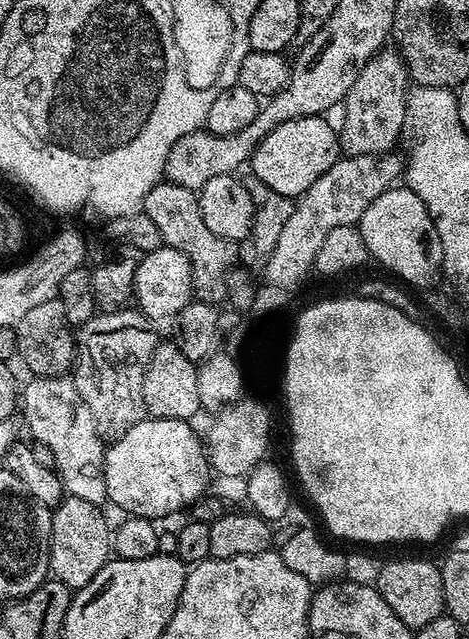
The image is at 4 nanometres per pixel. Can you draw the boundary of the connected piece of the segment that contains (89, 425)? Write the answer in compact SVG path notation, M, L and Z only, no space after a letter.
M45 375L28 380L21 387L21 415L23 411L23 419L31 430L30 438L52 451L54 468L59 472L59 479L67 495L81 497L81 501L96 505L106 504L108 498L103 476L104 440L99 434L93 413L89 413L89 405L85 405L85 401L81 401L81 393L77 393L74 378Z

